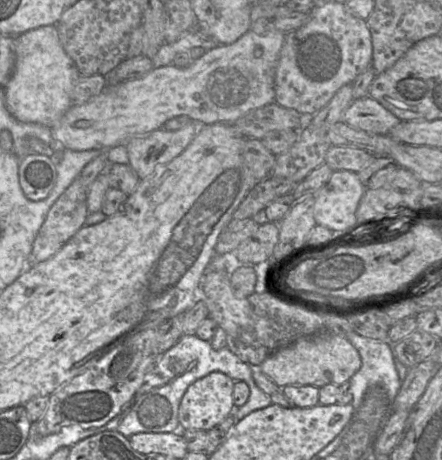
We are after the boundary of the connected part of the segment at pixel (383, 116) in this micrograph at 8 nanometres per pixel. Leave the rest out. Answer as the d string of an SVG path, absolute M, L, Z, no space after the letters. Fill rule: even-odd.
M370 96L354 99L344 113L348 125L378 135L388 135L400 121Z

